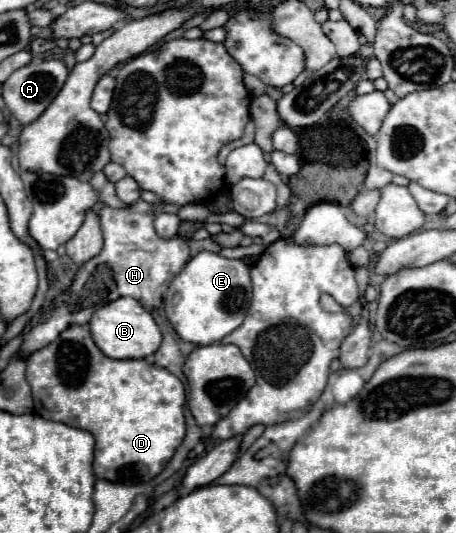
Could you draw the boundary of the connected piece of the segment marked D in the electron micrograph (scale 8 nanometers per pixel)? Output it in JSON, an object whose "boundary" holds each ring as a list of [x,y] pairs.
{"boundary":[[[73,325],[65,329],[53,343],[27,357],[27,383],[33,391],[35,413],[43,419],[61,421],[89,431],[95,437],[95,461],[93,471],[99,479],[123,481],[127,485],[147,483],[157,477],[165,463],[173,457],[175,449],[185,437],[185,387],[167,369],[149,365],[145,359],[117,361],[101,353],[91,339],[89,327]]]}

